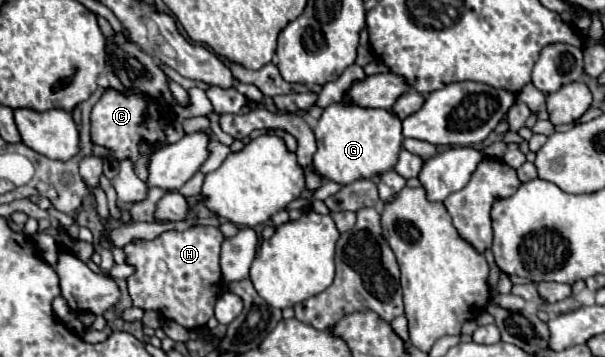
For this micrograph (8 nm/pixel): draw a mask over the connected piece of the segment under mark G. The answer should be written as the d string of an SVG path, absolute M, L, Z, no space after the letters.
M342 102L332 104L328 108L324 108L318 126L314 128L314 136L316 136L316 154L314 154L314 168L328 180L336 182L336 184L350 184L356 182L360 178L374 178L380 176L382 172L388 172L394 168L396 160L398 160L398 152L402 146L402 122L400 118L390 112L390 110L382 110L382 108L360 108L360 106L346 106Z

